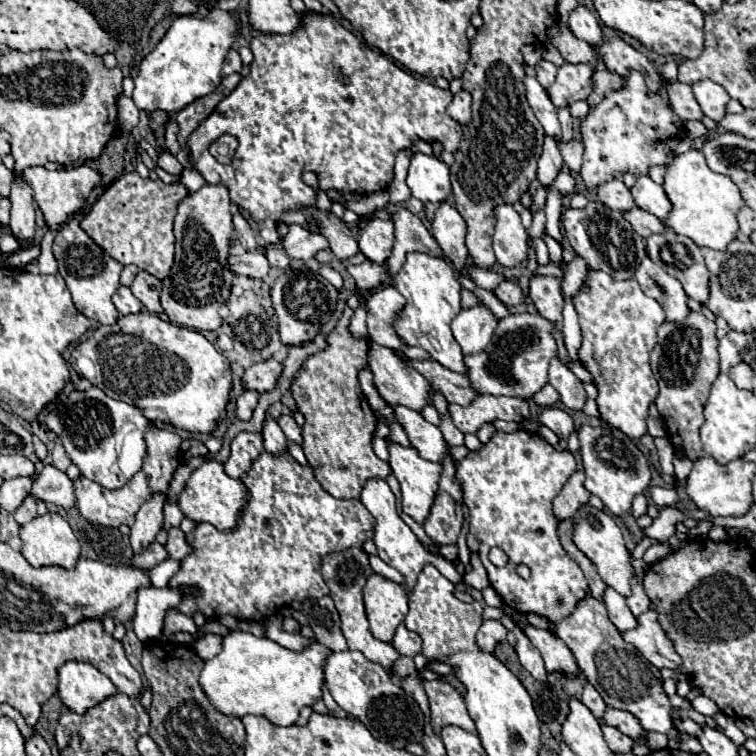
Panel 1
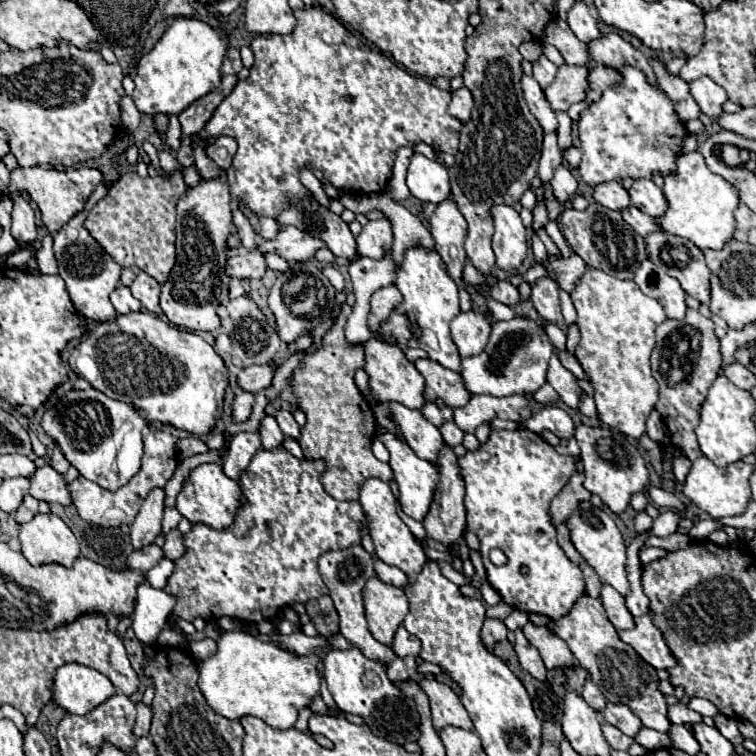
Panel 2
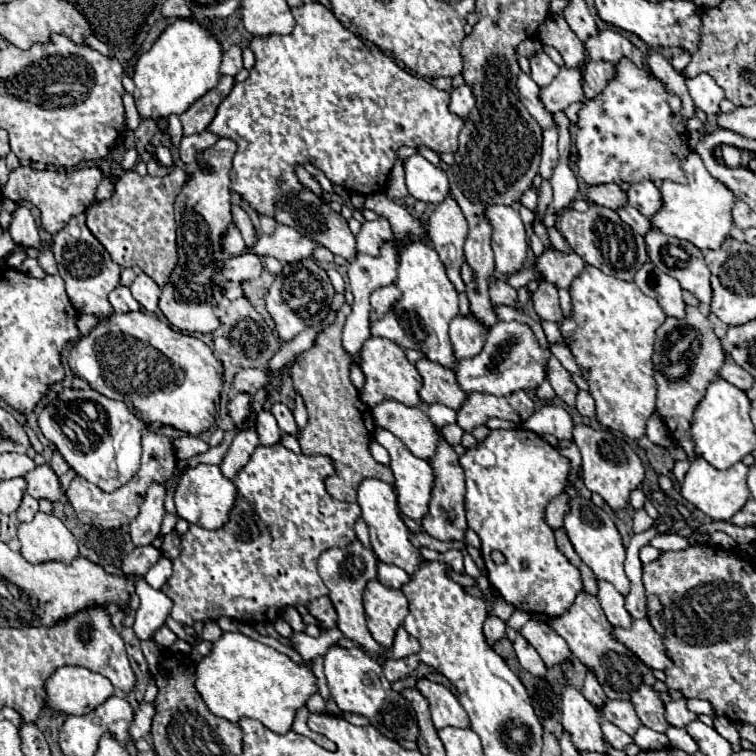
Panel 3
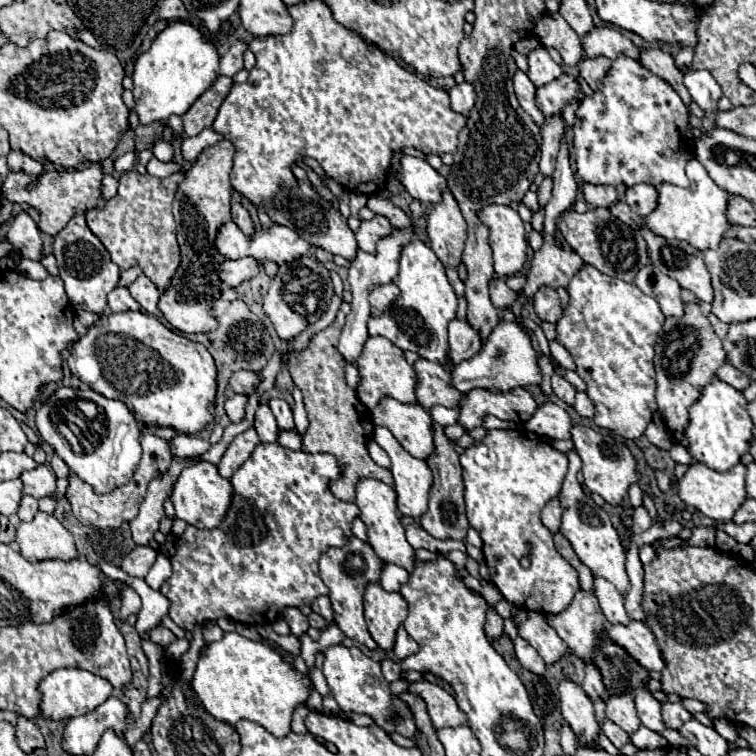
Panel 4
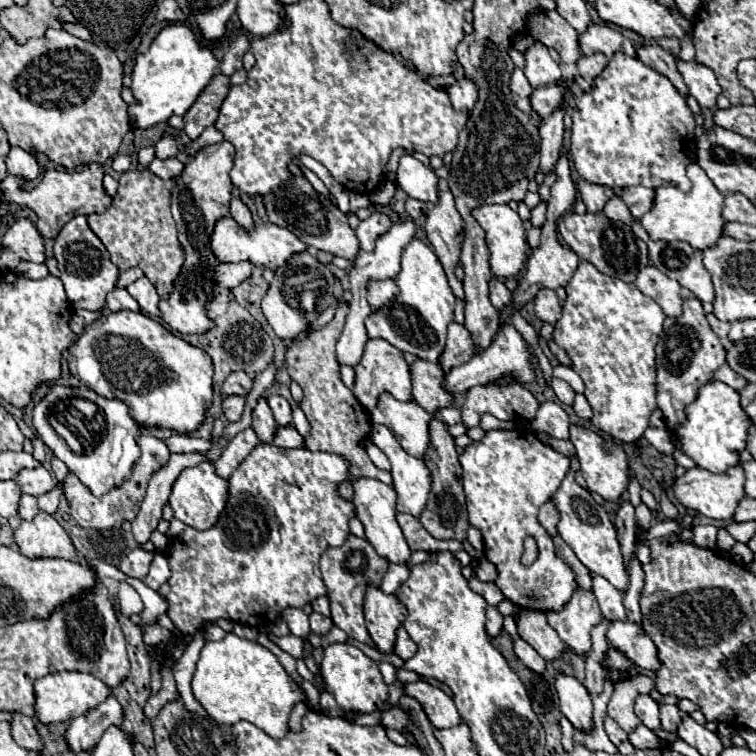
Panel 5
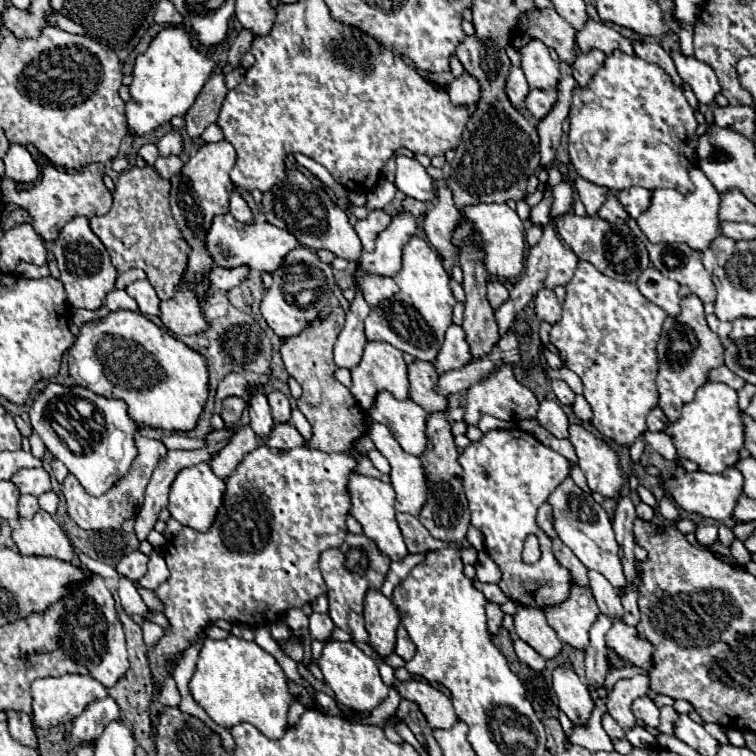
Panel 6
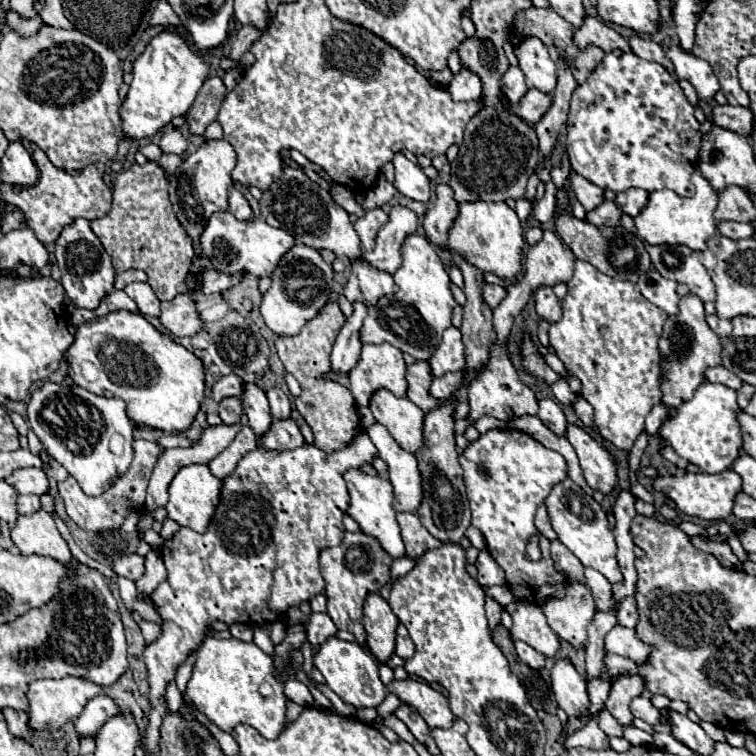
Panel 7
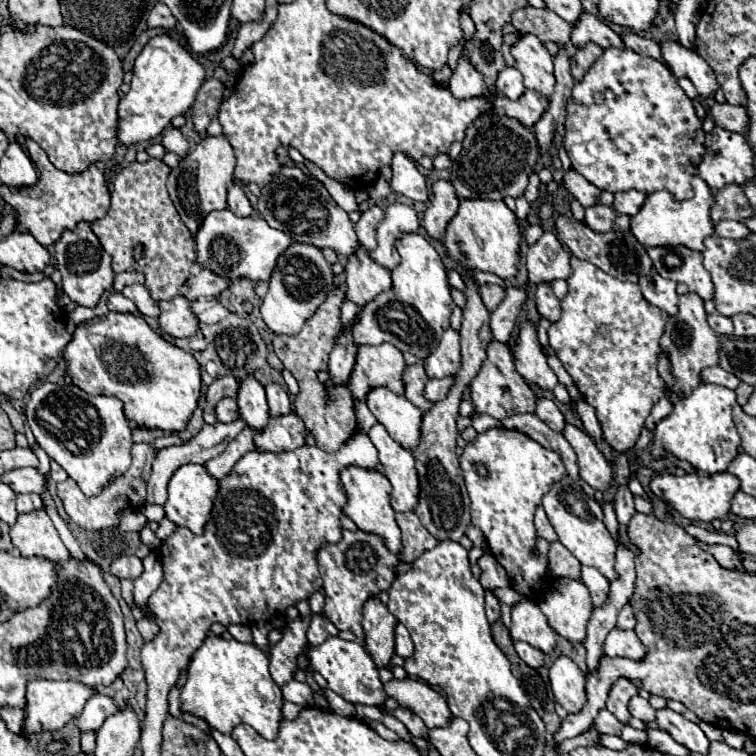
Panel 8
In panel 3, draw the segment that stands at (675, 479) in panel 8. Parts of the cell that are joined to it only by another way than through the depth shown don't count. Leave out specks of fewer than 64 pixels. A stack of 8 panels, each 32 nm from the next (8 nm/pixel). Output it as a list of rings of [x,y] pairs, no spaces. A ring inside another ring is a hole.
[[[696,458],[682,482],[682,496],[688,502],[692,502],[694,506],[698,506],[712,520],[728,520],[736,512],[740,512],[750,498],[750,490],[746,484],[748,470],[750,470],[750,466],[746,466],[744,462],[736,462],[726,470],[716,470],[704,458]]]

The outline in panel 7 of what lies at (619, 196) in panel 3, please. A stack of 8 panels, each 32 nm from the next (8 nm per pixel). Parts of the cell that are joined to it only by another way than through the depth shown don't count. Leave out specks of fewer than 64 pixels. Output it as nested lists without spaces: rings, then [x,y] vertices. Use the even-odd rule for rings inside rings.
[[[578,174],[568,176],[568,186],[576,194],[576,198],[582,202],[586,212],[592,212],[594,208],[598,208],[604,202],[604,188],[598,188],[596,184],[588,182],[586,178],[582,178]]]

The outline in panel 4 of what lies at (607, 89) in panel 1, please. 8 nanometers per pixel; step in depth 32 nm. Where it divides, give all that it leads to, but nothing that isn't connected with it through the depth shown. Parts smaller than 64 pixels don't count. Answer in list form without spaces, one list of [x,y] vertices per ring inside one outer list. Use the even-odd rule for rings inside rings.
[[[546,12],[540,20],[534,22],[534,34],[544,46],[556,48],[566,66],[576,66],[584,58],[578,34],[568,26],[568,22],[560,14]],[[598,58],[598,60],[582,60],[582,64],[578,64],[580,68],[580,74],[578,74],[578,82],[580,82],[580,88],[586,96],[592,96],[596,90],[602,88],[602,80],[604,76],[608,74],[612,62],[608,58]]]

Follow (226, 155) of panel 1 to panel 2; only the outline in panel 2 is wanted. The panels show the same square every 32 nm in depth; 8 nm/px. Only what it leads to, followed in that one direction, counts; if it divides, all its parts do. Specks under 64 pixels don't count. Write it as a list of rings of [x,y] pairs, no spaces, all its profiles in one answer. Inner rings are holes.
[[[220,136],[216,138],[214,144],[210,144],[206,148],[206,154],[220,166],[220,168],[230,168],[232,164],[232,158],[236,154],[236,140],[230,138],[230,136]]]

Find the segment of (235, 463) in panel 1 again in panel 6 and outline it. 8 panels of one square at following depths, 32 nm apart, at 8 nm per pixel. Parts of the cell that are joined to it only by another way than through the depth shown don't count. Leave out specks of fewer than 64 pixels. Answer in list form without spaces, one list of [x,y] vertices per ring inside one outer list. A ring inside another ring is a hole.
[[[250,426],[238,430],[230,442],[210,460],[210,466],[218,478],[228,478],[232,470],[242,462],[242,458],[258,446],[258,436]]]

